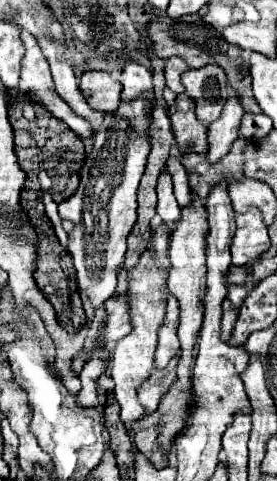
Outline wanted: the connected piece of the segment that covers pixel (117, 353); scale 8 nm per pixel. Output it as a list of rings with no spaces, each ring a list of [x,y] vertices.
[[[159,225],[155,235],[153,235],[153,249],[155,249],[155,259],[151,255],[151,251],[145,251],[139,259],[139,263],[135,267],[131,267],[127,271],[129,277],[129,315],[131,315],[131,333],[127,337],[123,337],[121,341],[117,341],[117,345],[113,347],[111,353],[111,379],[115,381],[115,399],[121,405],[121,421],[135,421],[139,417],[143,417],[143,409],[141,403],[137,401],[137,385],[141,385],[141,381],[145,381],[145,377],[149,377],[151,369],[153,369],[153,357],[155,357],[155,347],[157,347],[157,329],[163,323],[165,317],[165,295],[163,295],[163,287],[165,287],[165,269],[169,269],[169,257],[167,257],[167,243],[169,241],[169,227]]]

